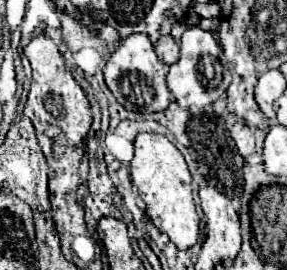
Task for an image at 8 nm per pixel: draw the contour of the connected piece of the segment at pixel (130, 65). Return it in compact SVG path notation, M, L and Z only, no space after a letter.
M130 34L120 42L116 52L110 56L104 68L106 86L114 94L114 98L132 112L160 112L166 110L172 102L172 92L166 86L168 66L158 60L154 46L150 44L146 34Z

